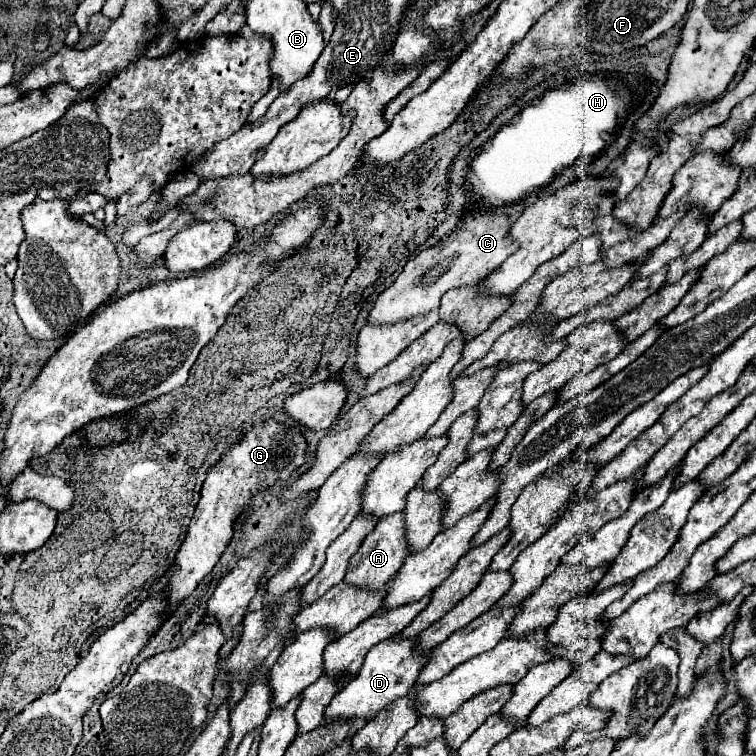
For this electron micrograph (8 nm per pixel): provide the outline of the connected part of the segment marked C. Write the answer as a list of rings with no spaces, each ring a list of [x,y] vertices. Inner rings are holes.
[[[498,213],[476,215],[464,229],[450,233],[440,245],[424,249],[418,257],[404,265],[398,279],[378,295],[374,307],[368,313],[368,325],[394,325],[398,321],[408,321],[410,317],[426,315],[438,309],[440,297],[456,287],[476,285],[486,279],[494,269],[498,269],[518,245],[508,239],[508,217]]]

